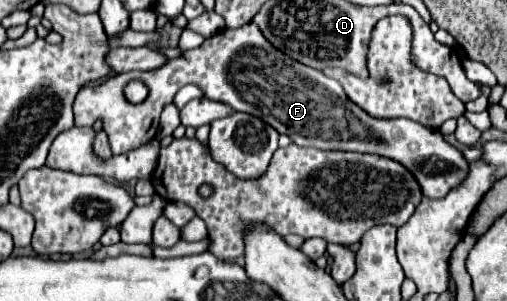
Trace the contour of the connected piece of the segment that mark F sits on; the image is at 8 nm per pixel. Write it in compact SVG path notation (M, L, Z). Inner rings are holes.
M253 22L237 30L225 28L213 38L207 38L199 48L181 52L179 58L167 60L157 70L113 74L97 86L81 88L73 106L75 126L91 126L99 120L109 136L111 152L129 152L155 138L163 108L171 104L175 94L187 84L201 88L203 96L209 100L219 100L237 112L259 116L279 134L289 136L297 146L367 152L397 160L413 172L421 184L423 196L433 200L439 200L449 190L461 186L469 174L465 156L451 146L439 130L429 130L409 118L371 118L345 96L337 80L331 80L323 72L299 64L273 48ZM131 80L141 80L149 88L149 96L141 104L131 104L123 94Z

